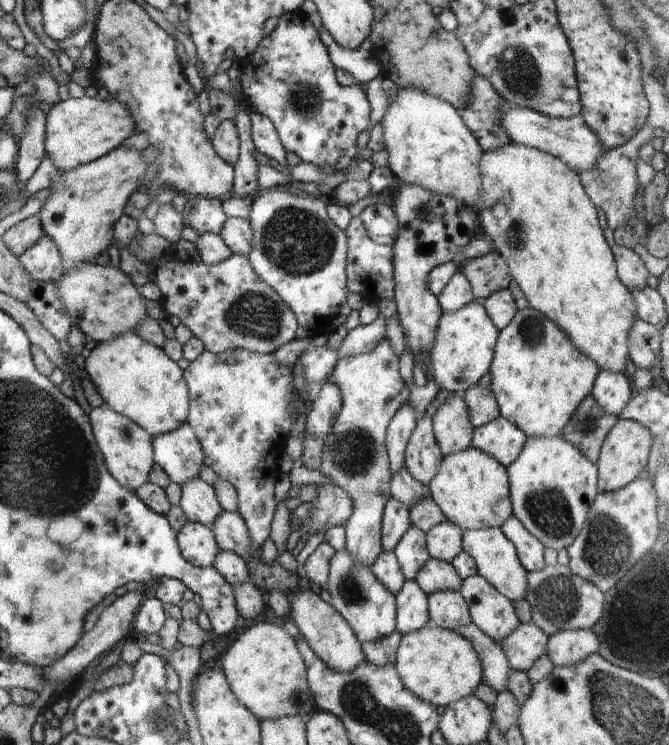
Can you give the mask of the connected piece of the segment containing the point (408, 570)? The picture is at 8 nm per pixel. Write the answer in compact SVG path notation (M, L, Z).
M410 525L408 532L398 541L398 546L394 549L394 556L400 564L400 570L406 580L415 580L420 568L426 564L430 558L426 546L426 533L420 528Z

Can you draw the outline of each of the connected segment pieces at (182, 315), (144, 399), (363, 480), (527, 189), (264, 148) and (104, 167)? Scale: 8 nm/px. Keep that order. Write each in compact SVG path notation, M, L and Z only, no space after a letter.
M232 253L230 258L214 266L178 258L173 264L165 265L160 262L156 264L157 272L151 275L150 280L161 289L160 301L167 317L176 316L193 336L202 340L206 351L222 353L231 349L245 348L260 354L272 354L283 344L295 339L298 330L296 316L272 287L254 272L249 258Z
M137 334L124 335L98 343L80 362L105 403L114 412L138 424L151 437L176 432L182 424L188 424L190 394L182 381L183 370L158 346L148 344Z
M384 338L370 352L344 356L336 362L328 380L340 390L342 408L324 439L322 464L318 468L352 498L353 511L345 526L345 548L356 562L368 568L383 551L381 522L384 507L391 497L392 474L386 452L387 426L409 399L409 388L398 367L399 357L390 344L390 340Z
M512 140L502 148L483 152L479 170L482 204L478 220L492 239L494 250L506 259L511 277L524 292L528 307L552 320L574 348L600 366L600 371L626 374L628 335L638 318L637 306L634 296L618 278L612 249L604 238L595 204L586 194L580 175L552 154Z
M252 112L250 120L252 142L255 149L269 158L274 158L280 166L286 168L286 151L270 118Z
M120 145L108 154L72 170L61 170L52 184L52 196L38 212L44 232L56 241L62 254L63 270L81 264L94 263L95 259L114 244L115 222L124 214L128 198L140 184L147 165L140 160L135 149Z

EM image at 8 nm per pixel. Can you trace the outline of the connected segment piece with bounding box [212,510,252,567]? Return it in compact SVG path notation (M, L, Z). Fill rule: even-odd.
M226 512L214 520L213 534L216 542L222 551L234 552L247 562L249 567L252 564L250 560L250 552L252 552L252 544L250 544L250 536L248 536L248 528L242 515L239 512Z

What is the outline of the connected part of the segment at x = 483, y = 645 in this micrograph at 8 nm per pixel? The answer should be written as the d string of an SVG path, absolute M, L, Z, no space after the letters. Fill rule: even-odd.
M472 622L466 626L459 626L455 631L472 644L476 654L480 657L483 683L491 686L498 693L506 691L506 680L512 669L501 646L496 644L490 636L486 636Z

